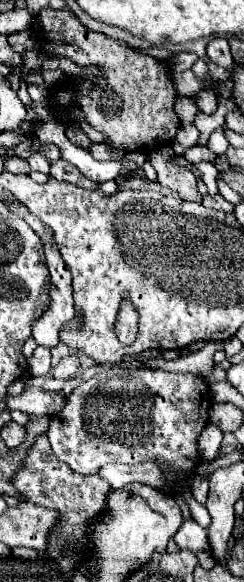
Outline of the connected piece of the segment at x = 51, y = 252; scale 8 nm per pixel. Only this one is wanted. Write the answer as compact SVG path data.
M43 242L43 252L47 260L47 268L51 274L49 286L49 302L43 314L31 326L33 338L39 346L53 348L59 344L59 328L67 324L75 310L73 310L73 276L67 264L61 258L61 252L55 242Z

